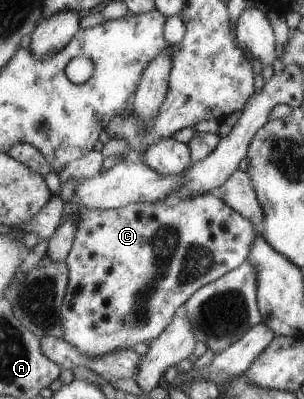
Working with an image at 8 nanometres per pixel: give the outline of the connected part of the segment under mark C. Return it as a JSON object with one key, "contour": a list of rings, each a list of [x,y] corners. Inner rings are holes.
{"contour":[[[217,192],[199,194],[195,196],[195,198],[187,198],[187,200],[180,200],[176,197],[171,197],[170,199],[165,199],[163,201],[158,201],[155,203],[131,203],[127,206],[115,208],[113,210],[107,209],[95,209],[95,208],[87,208],[87,206],[79,206],[79,204],[73,204],[73,202],[64,202],[65,203],[65,217],[63,218],[63,222],[65,222],[65,218],[69,218],[72,214],[77,214],[77,226],[79,226],[79,230],[77,230],[77,236],[75,236],[75,242],[69,256],[67,257],[67,266],[69,266],[69,286],[68,292],[66,294],[66,300],[62,306],[62,316],[63,316],[63,326],[65,326],[65,335],[64,338],[67,342],[70,342],[75,346],[75,348],[79,348],[81,352],[85,352],[85,354],[89,354],[89,356],[103,356],[103,354],[109,354],[110,352],[115,352],[115,350],[121,349],[131,349],[135,344],[139,344],[139,342],[144,342],[146,344],[152,343],[154,340],[157,340],[165,329],[174,321],[174,316],[177,312],[180,311],[181,308],[184,307],[184,304],[197,292],[199,289],[202,289],[203,286],[213,282],[214,280],[220,279],[224,274],[230,273],[232,270],[239,268],[247,259],[250,258],[251,250],[253,250],[253,245],[255,242],[255,238],[257,238],[257,234],[260,232],[259,227],[254,223],[249,222],[247,218],[245,218],[242,214],[239,214],[239,211],[233,210],[227,202],[225,202],[222,197]]]}

